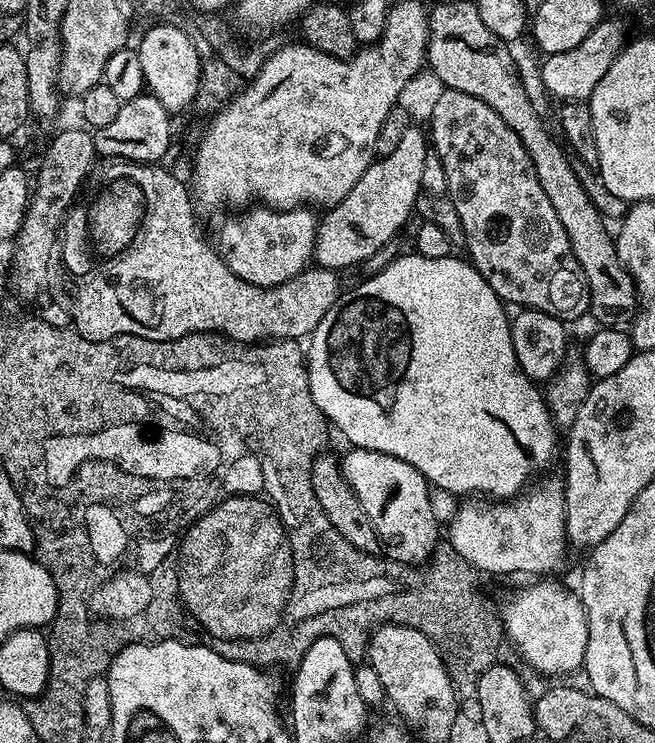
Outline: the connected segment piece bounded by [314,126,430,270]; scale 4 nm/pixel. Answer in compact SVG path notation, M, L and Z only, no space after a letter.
M409 126L406 134L402 134L402 142L398 142L392 153L373 159L372 165L354 182L354 190L346 194L338 203L331 205L328 212L319 221L316 230L316 250L314 260L321 268L341 270L340 268L352 268L363 265L373 259L375 252L380 252L396 236L396 231L408 220L408 215L413 215L416 207L416 199L422 191L422 170L426 154L430 150L429 141L426 139L426 132L416 126Z

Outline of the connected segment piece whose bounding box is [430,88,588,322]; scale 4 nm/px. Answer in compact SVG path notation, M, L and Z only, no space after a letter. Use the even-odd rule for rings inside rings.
M453 88L441 93L432 104L430 144L445 170L446 195L462 224L467 259L505 305L537 308L565 322L571 321L571 316L585 315L588 312L588 287L582 266L578 266L578 258L574 258L574 250L570 250L570 238L566 238L566 230L562 230L554 206L550 206L542 182L538 182L526 146L522 146L518 134L514 134L514 130L510 130L510 126L506 126L506 122L502 122L502 118L477 96L462 94Z

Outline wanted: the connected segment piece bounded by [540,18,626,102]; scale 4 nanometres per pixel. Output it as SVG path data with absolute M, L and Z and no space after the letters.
M611 18L601 20L598 26L594 26L594 30L590 30L590 34L586 34L586 38L582 38L582 42L578 42L578 46L574 46L574 50L543 57L544 65L540 68L540 80L544 83L545 90L550 95L557 96L557 101L560 102L570 100L586 102L592 97L594 86L602 82L602 74L610 70L616 55L624 50L625 43L624 28L618 21Z

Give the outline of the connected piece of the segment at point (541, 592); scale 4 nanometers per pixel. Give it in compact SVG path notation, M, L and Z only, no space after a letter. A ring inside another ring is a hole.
M540 578L537 584L516 592L504 604L502 611L502 632L512 639L514 647L520 651L520 656L536 672L544 676L564 676L581 667L586 654L586 638L588 637L588 619L579 595L560 584L555 584L552 578Z

